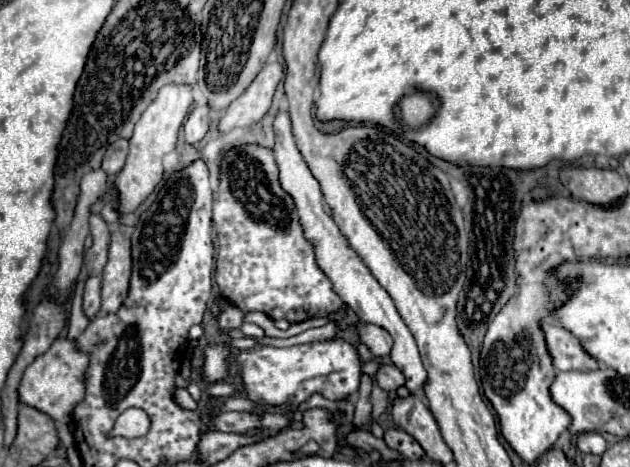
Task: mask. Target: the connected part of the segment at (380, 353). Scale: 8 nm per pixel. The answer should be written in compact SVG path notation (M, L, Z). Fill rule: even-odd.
M363 323L363 325L359 325L357 335L371 349L371 353L375 357L387 357L391 353L393 341L391 341L391 335L383 327L377 327L377 325L371 325L371 323Z

